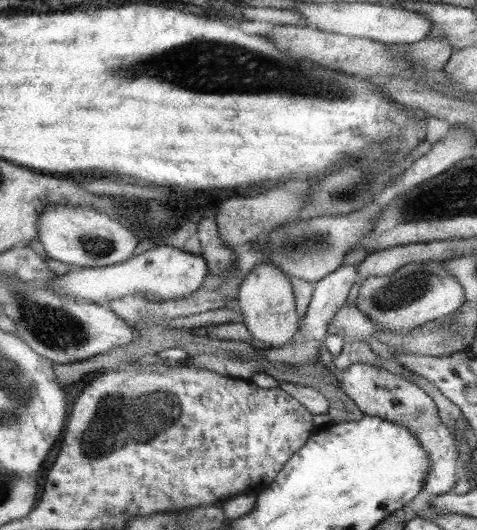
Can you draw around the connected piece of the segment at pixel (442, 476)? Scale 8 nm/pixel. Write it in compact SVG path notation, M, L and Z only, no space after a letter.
M330 363L328 368L332 376L338 380L340 390L346 392L346 395L350 396L366 415L382 417L390 422L408 426L416 434L416 438L420 440L422 448L428 452L430 458L430 469L422 485L424 491L432 495L448 492L460 474L458 446L453 431L442 423L438 407L432 397L414 382L397 377L382 367L358 363L348 368L337 368Z

